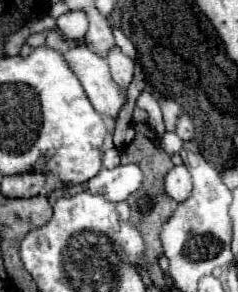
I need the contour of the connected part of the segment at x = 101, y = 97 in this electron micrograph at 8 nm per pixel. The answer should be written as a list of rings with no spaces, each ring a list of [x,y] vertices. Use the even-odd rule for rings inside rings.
[[[88,47],[70,49],[64,55],[66,55],[70,67],[76,71],[76,75],[78,75],[80,83],[84,85],[88,99],[92,99],[92,105],[96,107],[96,111],[116,119],[128,99],[128,93],[124,87],[120,87],[110,77],[106,59],[92,53]]]

